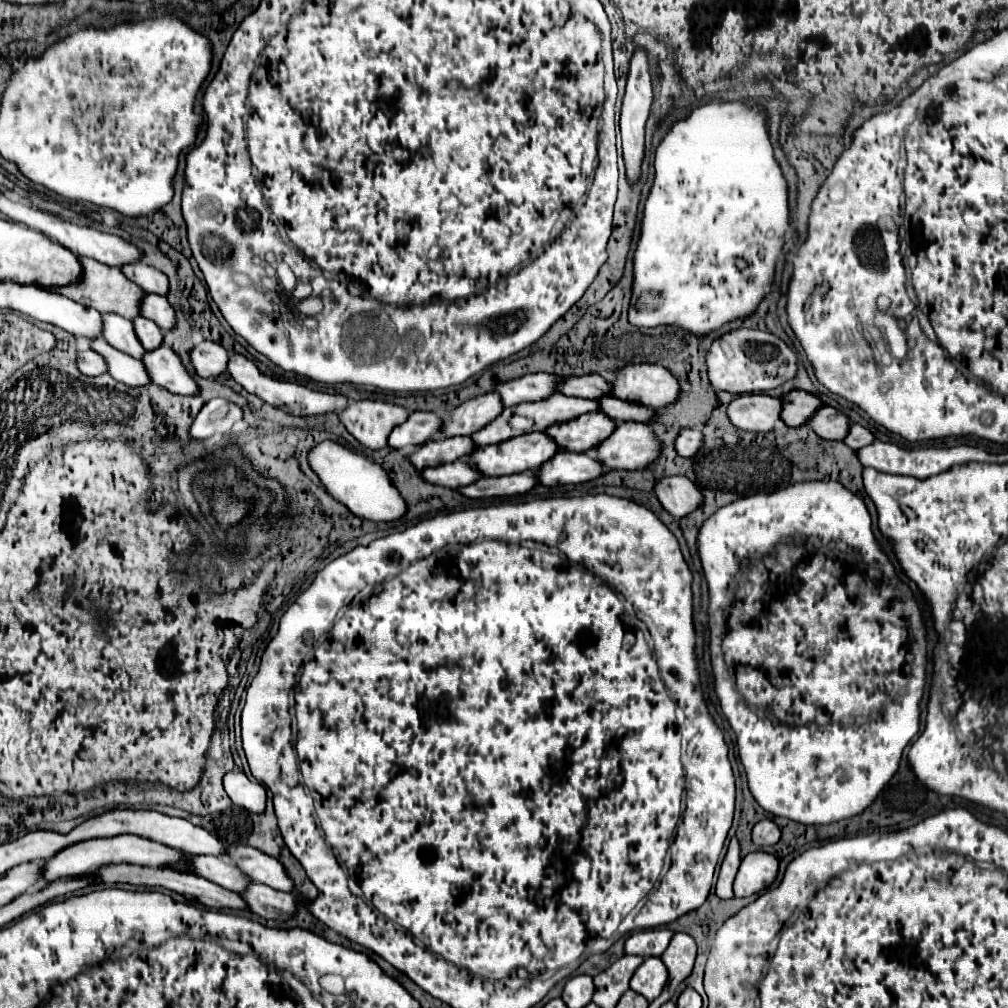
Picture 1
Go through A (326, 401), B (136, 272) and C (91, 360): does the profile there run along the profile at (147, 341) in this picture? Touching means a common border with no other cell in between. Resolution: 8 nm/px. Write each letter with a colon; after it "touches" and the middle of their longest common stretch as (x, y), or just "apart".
A: apart
B: apart
C: apart

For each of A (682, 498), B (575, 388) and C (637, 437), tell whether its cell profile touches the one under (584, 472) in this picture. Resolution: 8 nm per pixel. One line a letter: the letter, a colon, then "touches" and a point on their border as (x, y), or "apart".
A: apart
B: apart
C: touches (597, 461)

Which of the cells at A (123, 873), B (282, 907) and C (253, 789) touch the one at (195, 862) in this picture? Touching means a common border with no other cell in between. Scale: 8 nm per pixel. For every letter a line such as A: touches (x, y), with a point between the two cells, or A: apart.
A: touches (212, 882)
B: touches (244, 887)
C: apart

